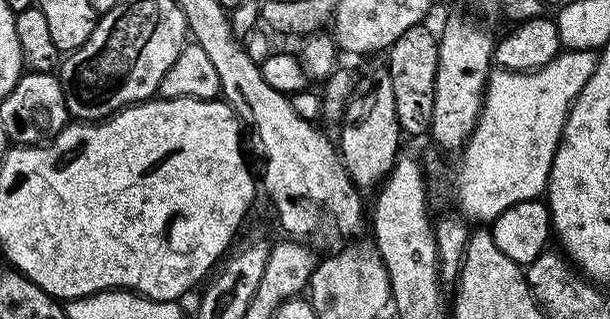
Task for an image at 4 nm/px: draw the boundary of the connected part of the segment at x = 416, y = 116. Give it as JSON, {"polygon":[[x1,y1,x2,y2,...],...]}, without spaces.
{"polygon":[[420,24,402,32,401,36,389,49,385,67,393,82,394,107,396,108,397,124,404,135,423,134,426,135,431,128,433,120,433,96,437,84,437,60,439,59,439,39,436,31,431,31,427,24]]}

